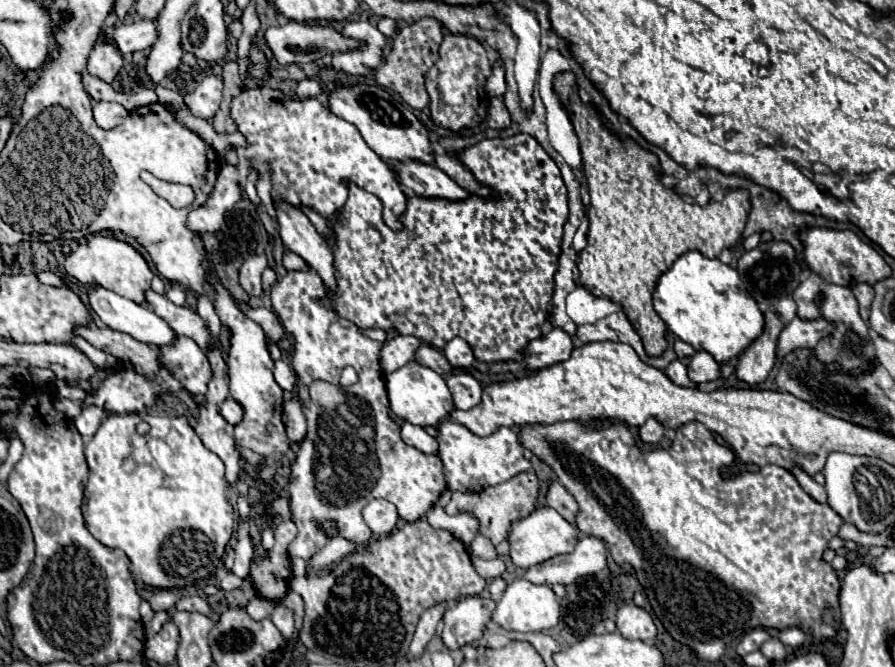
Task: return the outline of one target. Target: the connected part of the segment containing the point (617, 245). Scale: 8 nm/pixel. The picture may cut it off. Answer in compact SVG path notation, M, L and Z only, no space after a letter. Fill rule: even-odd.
M572 72L556 74L554 92L568 112L572 126L576 126L582 168L592 198L588 210L588 246L580 254L578 282L596 298L608 298L620 304L640 334L646 354L660 356L668 348L666 324L652 306L652 292L660 274L688 250L716 258L724 248L734 246L742 236L750 210L748 192L730 190L722 202L710 202L702 208L692 202L686 204L672 188L660 184L658 158L654 154L642 150L634 140L612 134L602 124L598 112L582 104Z

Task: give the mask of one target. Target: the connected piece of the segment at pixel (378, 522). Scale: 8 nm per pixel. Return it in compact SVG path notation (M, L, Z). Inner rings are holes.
M376 498L366 504L366 508L362 510L362 518L374 534L384 536L384 534L390 534L392 528L396 526L398 512L396 512L396 506L392 506L388 500Z

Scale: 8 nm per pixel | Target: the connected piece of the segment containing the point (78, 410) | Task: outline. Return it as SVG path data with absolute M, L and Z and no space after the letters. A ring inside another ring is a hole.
M55 399L54 406L57 410L64 413L68 418L74 418L82 413L83 400L71 401L69 399Z

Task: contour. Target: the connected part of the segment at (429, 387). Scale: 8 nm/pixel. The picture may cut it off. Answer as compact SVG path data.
M416 360L408 362L406 366L402 366L400 370L392 372L392 374L386 374L384 380L386 380L386 392L388 392L392 412L398 418L408 420L416 426L436 426L454 408L452 394L446 386L444 378L440 374L436 374L432 368L420 366L420 362L416 362Z

